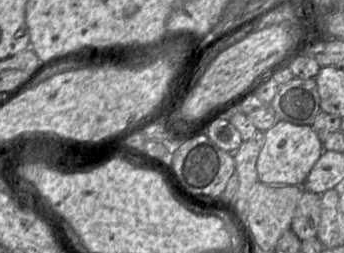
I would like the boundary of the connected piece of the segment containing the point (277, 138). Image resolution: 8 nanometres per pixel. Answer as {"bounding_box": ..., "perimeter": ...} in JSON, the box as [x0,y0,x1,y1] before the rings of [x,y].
{"bounding_box":[257,120,324,185],"perimeter":[[[279,120],[265,133],[265,142],[257,159],[258,180],[264,184],[281,183],[296,185],[303,184],[311,169],[322,155],[324,148],[311,125],[294,125]]]}

